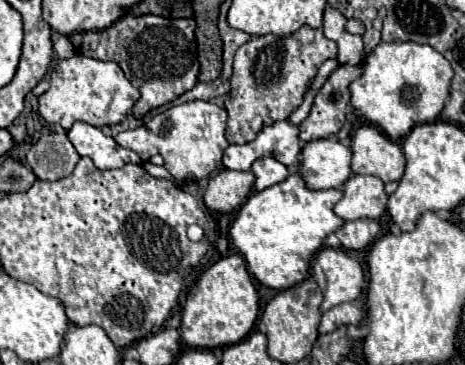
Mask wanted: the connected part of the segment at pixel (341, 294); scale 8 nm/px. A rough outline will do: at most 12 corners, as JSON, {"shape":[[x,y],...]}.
{"shape":[[342,248],[312,262],[322,310],[356,300],[364,268]]}

